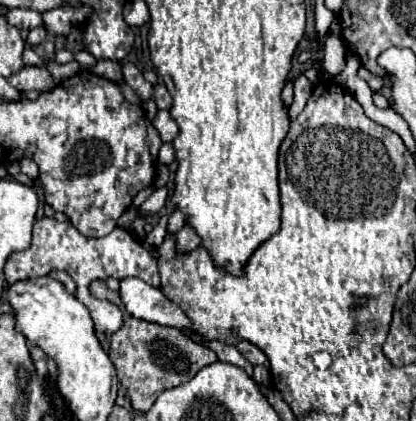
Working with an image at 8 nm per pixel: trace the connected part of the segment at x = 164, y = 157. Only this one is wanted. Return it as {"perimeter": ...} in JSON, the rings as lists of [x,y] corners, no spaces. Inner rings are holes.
{"perimeter":[[[163,143],[159,153],[159,162],[165,165],[172,163],[175,160],[175,150],[172,143]]]}

